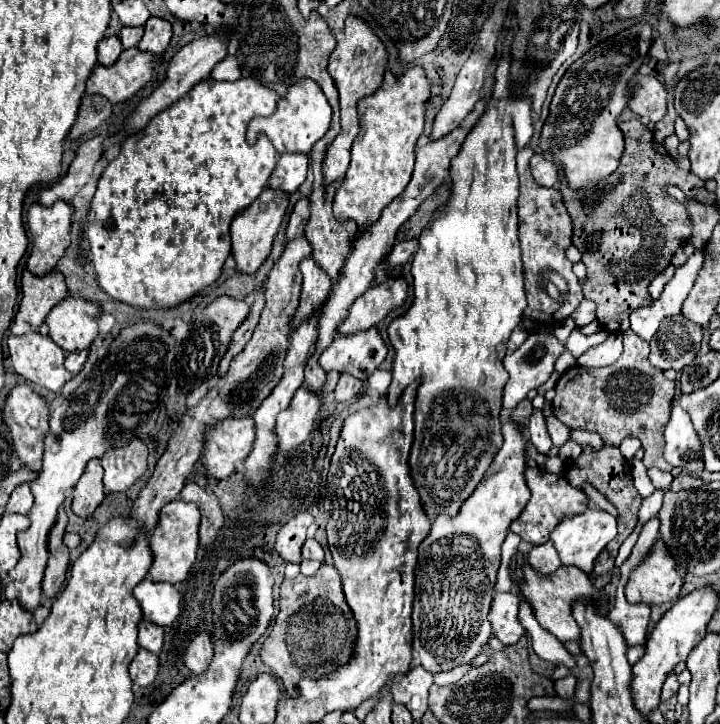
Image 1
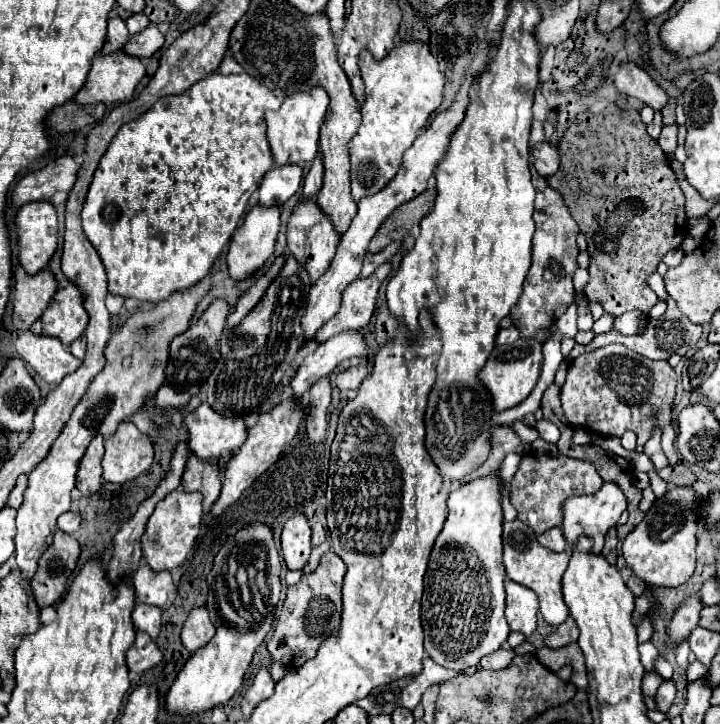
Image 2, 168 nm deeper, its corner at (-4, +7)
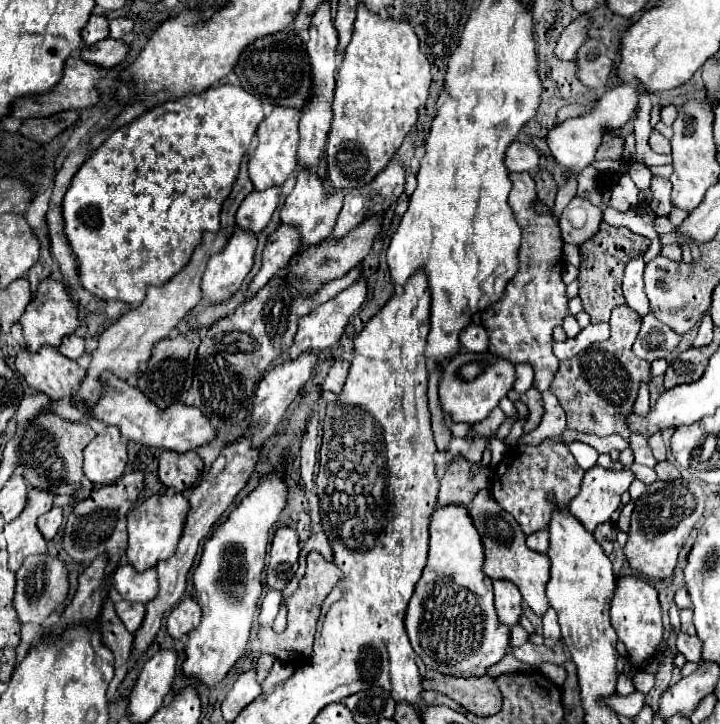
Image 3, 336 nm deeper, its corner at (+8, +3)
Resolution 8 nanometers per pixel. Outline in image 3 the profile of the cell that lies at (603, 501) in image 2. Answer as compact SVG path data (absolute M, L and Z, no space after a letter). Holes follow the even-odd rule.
M596 464L586 472L582 490L568 508L584 528L592 532L600 522L610 520L610 514L620 506L620 496L628 490L634 478L634 472L628 468L610 472Z

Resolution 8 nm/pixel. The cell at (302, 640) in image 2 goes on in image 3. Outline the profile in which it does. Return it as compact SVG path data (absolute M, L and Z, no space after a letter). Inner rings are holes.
M318 552L308 554L308 566L306 574L300 580L298 590L294 592L292 598L288 598L288 628L282 634L276 634L272 628L260 628L258 638L260 638L260 650L264 654L274 654L278 660L292 664L292 666L302 666L304 662L310 660L312 656L312 644L314 644L314 634L316 634L316 622L320 616L320 604L324 598L332 592L332 588L344 578L340 568L334 562L328 562L322 558Z

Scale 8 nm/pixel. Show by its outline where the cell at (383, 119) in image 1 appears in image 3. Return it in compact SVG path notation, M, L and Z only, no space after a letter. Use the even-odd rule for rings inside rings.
M358 4L352 40L336 74L334 118L326 142L328 180L334 188L366 186L388 166L416 124L418 108L428 100L430 80L430 62L420 52L414 28L404 20L382 18Z

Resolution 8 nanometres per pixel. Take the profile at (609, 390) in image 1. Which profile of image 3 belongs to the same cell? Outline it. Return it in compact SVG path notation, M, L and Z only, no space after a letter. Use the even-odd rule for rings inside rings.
M626 304L618 306L616 310L612 310L608 340L596 342L578 356L560 362L558 372L550 384L550 392L560 400L570 430L592 432L600 436L620 434L624 438L630 438L630 434L626 434L624 418L632 412L640 380L650 380L650 364L636 358L632 352L638 330L640 316Z

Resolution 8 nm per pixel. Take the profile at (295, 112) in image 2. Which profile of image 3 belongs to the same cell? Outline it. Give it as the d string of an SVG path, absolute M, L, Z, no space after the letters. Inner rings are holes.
M278 106L272 110L270 116L266 116L260 126L258 126L258 146L254 150L254 156L248 162L248 174L254 184L254 190L266 190L272 186L282 186L286 178L294 172L298 166L298 130L296 122L300 120L300 110L298 108L284 108Z

